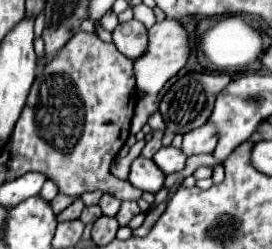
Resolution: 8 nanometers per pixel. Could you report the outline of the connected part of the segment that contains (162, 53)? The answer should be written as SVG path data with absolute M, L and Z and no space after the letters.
M167 18L163 22L157 22L153 28L149 28L149 40L151 40L151 48L147 48L147 54L143 54L143 58L139 58L139 62L133 62L137 88L145 92L145 96L141 100L137 100L135 116L131 120L130 133L134 135L142 130L143 124L147 122L147 116L157 110L159 88L163 88L163 84L187 64L189 54L191 54L189 34L187 34L185 26L175 18Z

